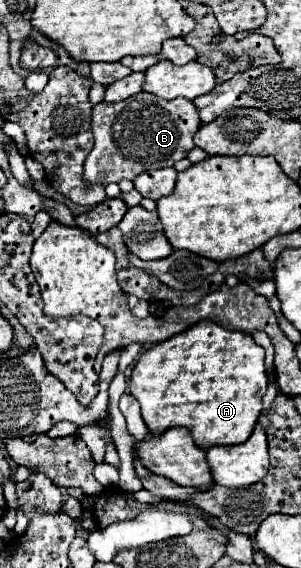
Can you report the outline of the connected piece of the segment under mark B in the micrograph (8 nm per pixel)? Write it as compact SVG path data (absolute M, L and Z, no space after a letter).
M138 93L120 103L98 103L92 111L94 149L84 163L86 185L110 185L122 179L134 179L150 169L172 167L194 147L192 137L200 127L198 111L192 101L182 97L166 101L150 93Z

